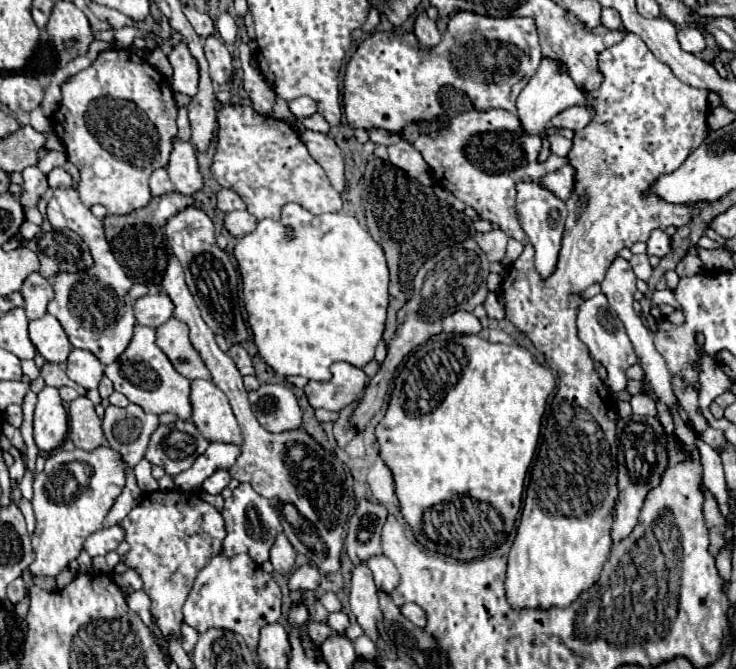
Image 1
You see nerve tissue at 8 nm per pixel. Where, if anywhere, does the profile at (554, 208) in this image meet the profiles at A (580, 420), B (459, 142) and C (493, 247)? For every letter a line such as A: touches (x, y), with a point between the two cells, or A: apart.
A: touches (558, 252)
B: touches (515, 203)
C: apart

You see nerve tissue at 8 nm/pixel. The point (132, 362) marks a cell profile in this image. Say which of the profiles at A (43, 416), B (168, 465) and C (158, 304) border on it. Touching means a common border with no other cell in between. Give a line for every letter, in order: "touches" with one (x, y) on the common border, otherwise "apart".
A: apart
B: touches (183, 420)
C: touches (145, 325)

